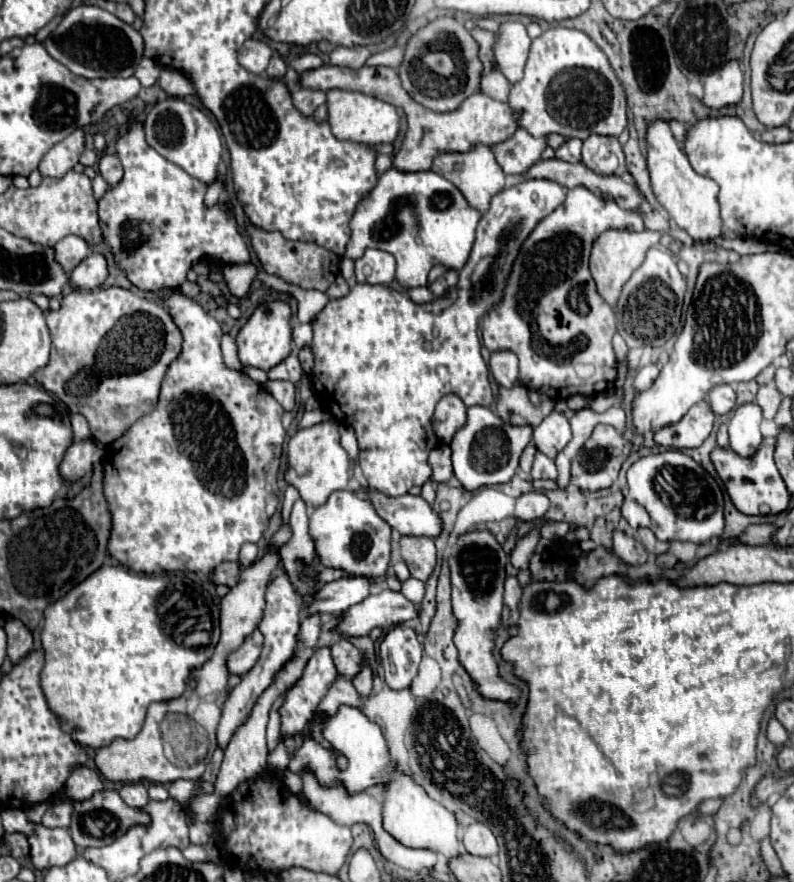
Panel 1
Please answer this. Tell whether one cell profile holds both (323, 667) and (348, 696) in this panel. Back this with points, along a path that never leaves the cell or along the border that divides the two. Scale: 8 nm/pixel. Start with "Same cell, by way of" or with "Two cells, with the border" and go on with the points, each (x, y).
Two cells, with the border (318, 711), (318, 705), (329, 693), (330, 687), (343, 676)

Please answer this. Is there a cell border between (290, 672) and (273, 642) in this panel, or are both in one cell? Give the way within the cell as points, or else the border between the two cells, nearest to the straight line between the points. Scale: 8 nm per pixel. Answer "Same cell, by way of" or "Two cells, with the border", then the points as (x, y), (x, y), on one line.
Two cells, with the border (268, 688), (268, 685), (272, 683), (282, 665), (285, 665), (286, 661), (289, 661), (290, 657), (295, 654), (299, 631)

